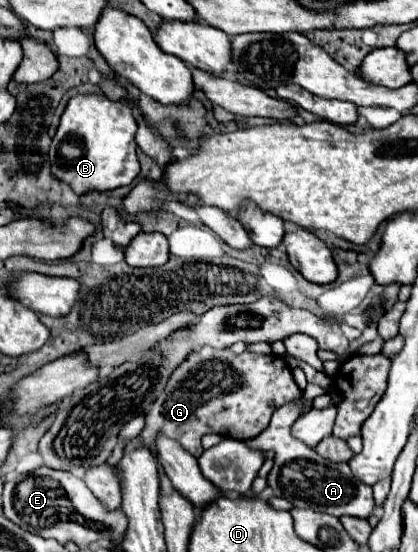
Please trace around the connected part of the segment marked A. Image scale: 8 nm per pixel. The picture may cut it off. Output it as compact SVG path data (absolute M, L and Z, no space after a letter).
M301 393L299 399L279 407L271 417L269 427L263 433L259 433L255 439L251 439L255 449L271 449L275 453L275 465L267 477L269 487L277 497L285 497L293 505L303 509L315 509L321 513L329 513L333 517L343 517L343 515L363 517L363 519L371 517L375 511L373 489L351 475L349 463L333 463L323 457L317 457L315 449L311 449L309 445L305 445L303 441L291 435L291 425L299 419L303 407L305 403Z

